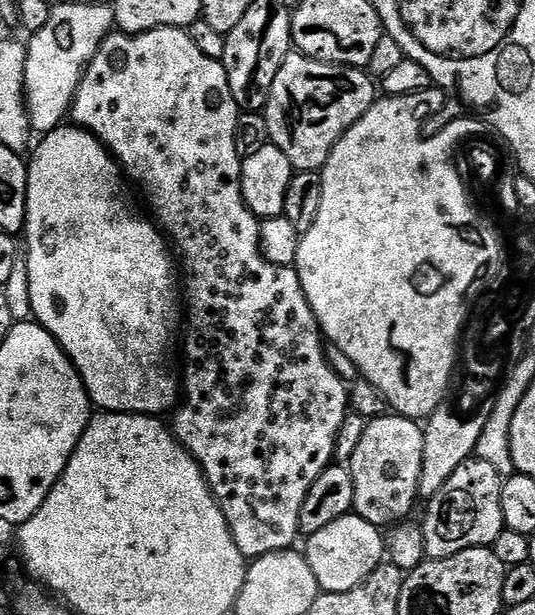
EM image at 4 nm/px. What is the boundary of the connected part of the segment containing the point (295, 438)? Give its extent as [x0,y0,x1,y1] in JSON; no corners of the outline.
[69,27,348,559]

